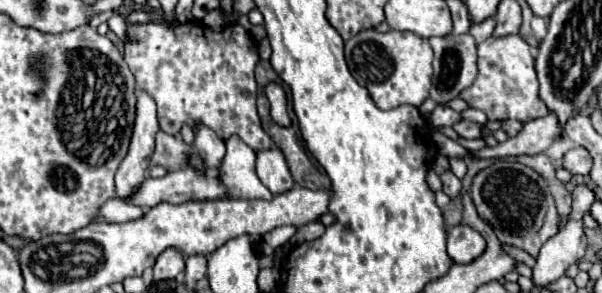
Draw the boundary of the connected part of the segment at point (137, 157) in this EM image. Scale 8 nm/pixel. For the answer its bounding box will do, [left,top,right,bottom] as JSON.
[116,89,158,199]

